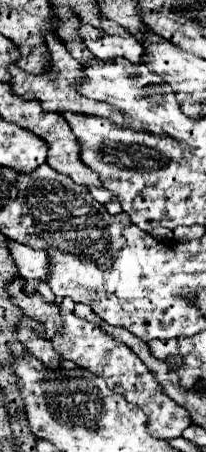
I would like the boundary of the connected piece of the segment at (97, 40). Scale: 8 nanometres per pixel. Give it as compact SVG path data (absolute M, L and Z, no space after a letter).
M105 19L101 27L103 27L101 31L97 31L91 25L81 25L79 29L85 45L97 59L117 59L119 57L119 59L133 61L133 63L143 61L145 49L139 41L135 41L131 33L127 33L121 25L109 19Z

